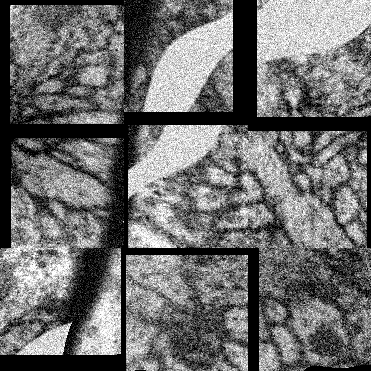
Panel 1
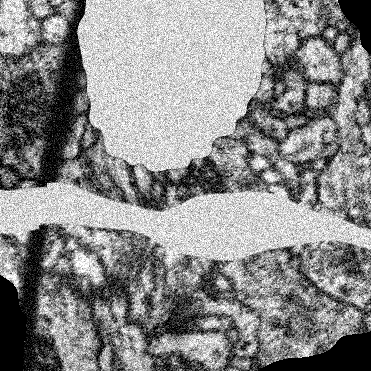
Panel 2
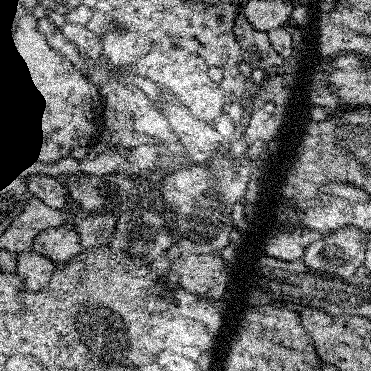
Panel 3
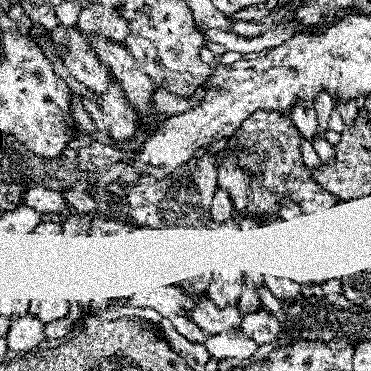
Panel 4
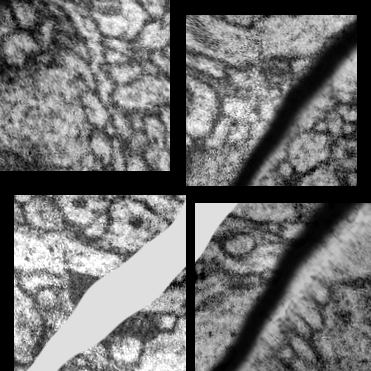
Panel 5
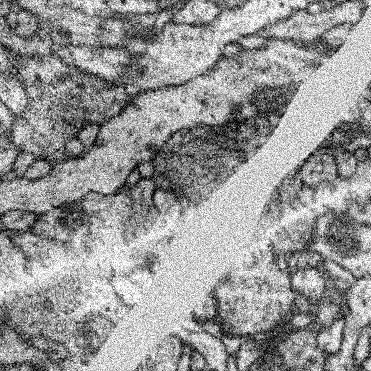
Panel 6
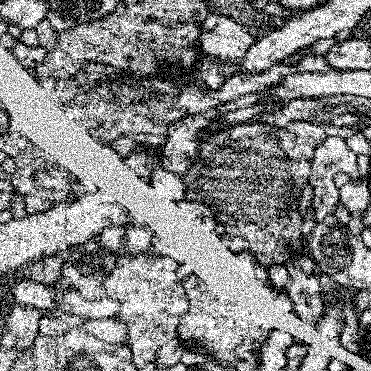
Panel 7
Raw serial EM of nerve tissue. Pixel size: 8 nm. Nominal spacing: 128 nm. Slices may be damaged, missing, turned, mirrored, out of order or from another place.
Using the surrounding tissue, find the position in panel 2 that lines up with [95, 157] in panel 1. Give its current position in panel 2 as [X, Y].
[276, 107]

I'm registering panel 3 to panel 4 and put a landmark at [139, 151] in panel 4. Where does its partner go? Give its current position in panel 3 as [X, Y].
[159, 152]

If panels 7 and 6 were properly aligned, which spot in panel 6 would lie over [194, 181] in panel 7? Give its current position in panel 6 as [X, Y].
[159, 165]

